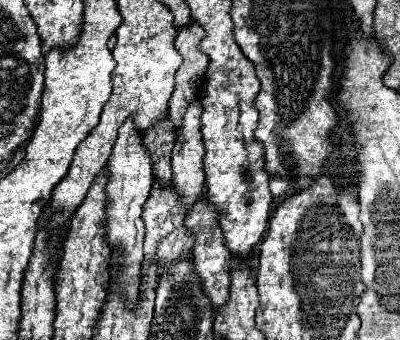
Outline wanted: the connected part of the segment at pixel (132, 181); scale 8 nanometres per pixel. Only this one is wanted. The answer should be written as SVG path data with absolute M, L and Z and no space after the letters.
M132 117L124 121L118 131L116 145L108 159L110 167L110 181L108 181L108 205L106 205L106 237L110 247L120 245L124 265L120 269L120 279L124 281L124 295L126 303L132 305L138 299L138 285L140 285L140 263L142 263L142 239L144 239L144 221L142 221L142 207L150 195L152 187L152 161L148 161L148 151L142 143L142 133L132 125Z

